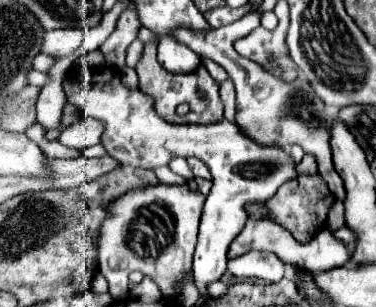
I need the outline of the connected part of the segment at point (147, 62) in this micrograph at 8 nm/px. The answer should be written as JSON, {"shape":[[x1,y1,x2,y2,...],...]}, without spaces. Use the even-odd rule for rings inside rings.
{"shape":[[151,38,149,42,145,42,141,60,135,66,135,70,139,74,141,92,153,98,155,112,165,122,171,122,171,124,215,124,215,122,221,122,223,120,223,104,219,98,219,86,213,82,207,68,197,66,197,70,193,70,189,74,169,74,157,62,157,46,159,46,159,38],[183,102,187,102,191,110,185,116,177,116,175,108]]}

